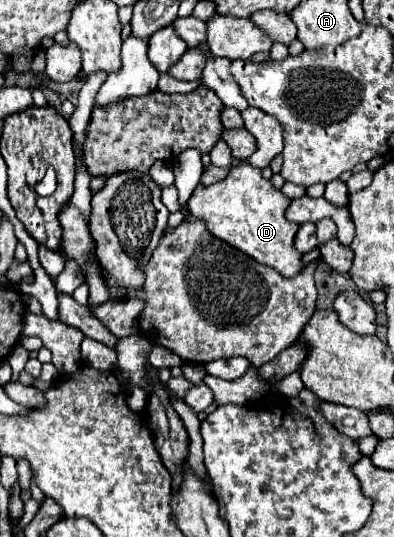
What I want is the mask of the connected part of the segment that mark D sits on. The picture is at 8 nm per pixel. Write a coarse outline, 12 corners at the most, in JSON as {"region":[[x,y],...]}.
{"region":[[247,161],[187,201],[211,235],[287,277],[289,199]]}

